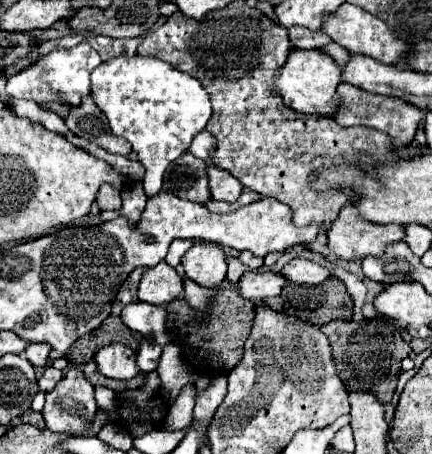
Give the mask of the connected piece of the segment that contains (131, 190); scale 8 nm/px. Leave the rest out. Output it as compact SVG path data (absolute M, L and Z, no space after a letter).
M140 182L131 184L123 191L123 207L119 212L99 212L101 220L113 220L117 216L131 218L131 224L137 224L137 220L141 218L141 212L145 208L147 196L143 192L143 186Z

